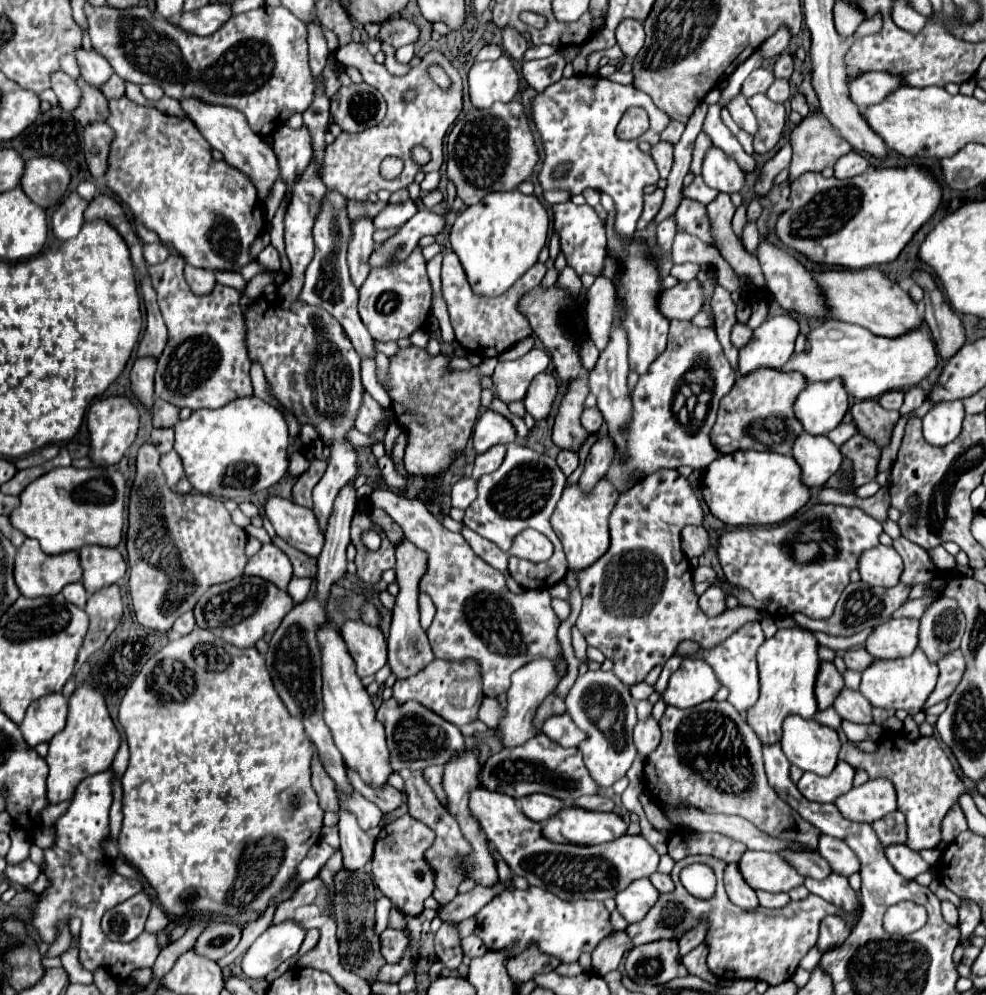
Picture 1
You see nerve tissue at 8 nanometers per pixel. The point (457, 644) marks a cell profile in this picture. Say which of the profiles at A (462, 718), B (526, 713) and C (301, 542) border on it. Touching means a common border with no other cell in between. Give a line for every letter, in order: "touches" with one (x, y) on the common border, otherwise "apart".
A: touches (467, 661)
B: touches (530, 663)
C: apart

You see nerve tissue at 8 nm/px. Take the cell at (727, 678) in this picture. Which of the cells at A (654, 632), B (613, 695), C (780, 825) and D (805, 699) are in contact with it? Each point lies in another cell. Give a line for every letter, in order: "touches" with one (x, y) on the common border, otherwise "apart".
A: touches (731, 634)
B: apart
C: touches (734, 707)
D: touches (757, 675)

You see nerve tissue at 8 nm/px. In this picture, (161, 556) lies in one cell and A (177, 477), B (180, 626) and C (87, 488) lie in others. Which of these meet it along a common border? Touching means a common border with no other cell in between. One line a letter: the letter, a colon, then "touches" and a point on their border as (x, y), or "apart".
A: touches (166, 483)
B: touches (177, 618)
C: touches (126, 506)

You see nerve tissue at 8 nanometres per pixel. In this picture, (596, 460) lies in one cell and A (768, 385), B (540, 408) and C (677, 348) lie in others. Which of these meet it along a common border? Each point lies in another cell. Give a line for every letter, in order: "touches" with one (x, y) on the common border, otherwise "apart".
A: apart
B: apart
C: touches (610, 461)

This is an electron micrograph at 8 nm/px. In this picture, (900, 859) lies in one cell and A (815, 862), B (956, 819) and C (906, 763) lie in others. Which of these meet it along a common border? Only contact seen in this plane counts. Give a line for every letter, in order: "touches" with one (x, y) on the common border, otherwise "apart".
A: apart
B: apart
C: touches (911, 848)

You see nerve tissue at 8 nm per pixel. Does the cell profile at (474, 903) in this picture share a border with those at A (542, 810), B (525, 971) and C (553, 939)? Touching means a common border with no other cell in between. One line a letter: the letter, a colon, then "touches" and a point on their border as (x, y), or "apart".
A: apart
B: apart
C: touches (489, 902)

